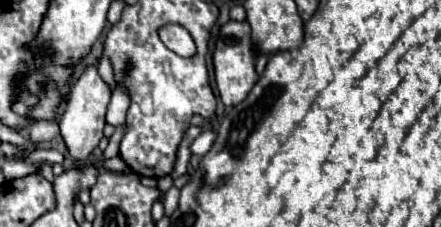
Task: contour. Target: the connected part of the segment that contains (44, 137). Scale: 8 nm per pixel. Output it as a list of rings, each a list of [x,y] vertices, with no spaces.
[[[41,120],[41,122],[33,122],[33,124],[31,124],[29,134],[27,134],[27,140],[29,140],[31,144],[49,142],[49,140],[53,140],[57,134],[59,134],[59,124],[57,124],[57,122]]]

